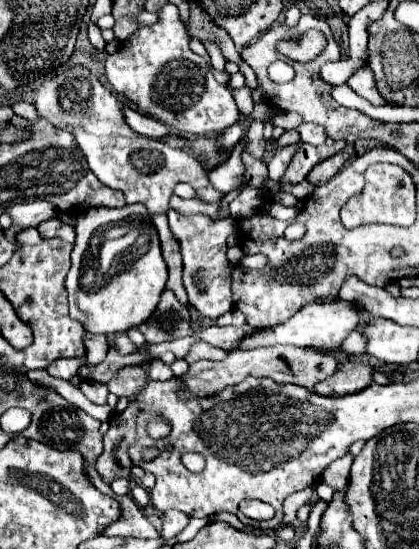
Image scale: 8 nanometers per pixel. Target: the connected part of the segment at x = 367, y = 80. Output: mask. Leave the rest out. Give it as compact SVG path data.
M366 66L366 68L362 68L362 70L358 70L350 80L348 80L348 86L356 92L356 94L360 94L362 98L366 98L368 102L372 102L374 106L384 106L384 104L390 104L390 102L386 102L382 96L380 96L380 92L376 90L376 82L374 82L374 74L372 74L372 70Z

